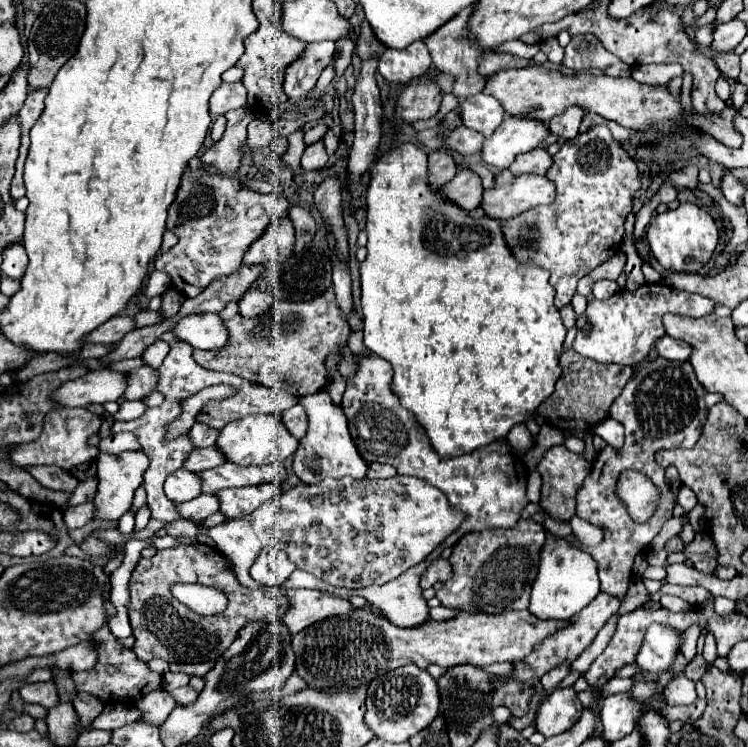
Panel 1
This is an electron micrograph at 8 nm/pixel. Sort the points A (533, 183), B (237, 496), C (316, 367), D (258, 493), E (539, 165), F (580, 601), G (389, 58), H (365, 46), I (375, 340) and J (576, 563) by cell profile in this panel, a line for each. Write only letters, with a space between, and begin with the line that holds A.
A
B D
C
E
F J
G
H
I

